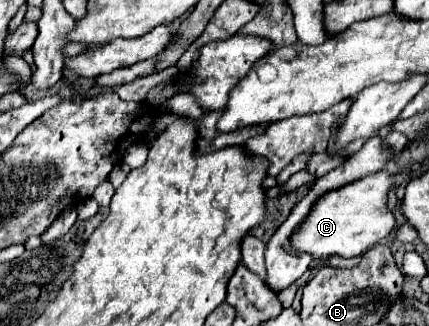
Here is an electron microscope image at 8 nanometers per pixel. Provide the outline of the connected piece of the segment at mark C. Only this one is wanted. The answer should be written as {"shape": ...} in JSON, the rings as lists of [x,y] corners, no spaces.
{"shape":[[[378,171],[358,181],[352,181],[350,185],[324,193],[322,197],[316,199],[316,203],[310,207],[310,213],[292,231],[290,235],[292,249],[298,253],[308,253],[312,255],[312,259],[318,259],[318,261],[326,261],[334,255],[346,257],[346,259],[358,257],[368,247],[382,241],[396,227],[394,215],[386,207],[388,189],[392,187],[392,183],[400,187],[402,181],[410,175],[412,175],[410,171],[402,171],[396,175]]]}

